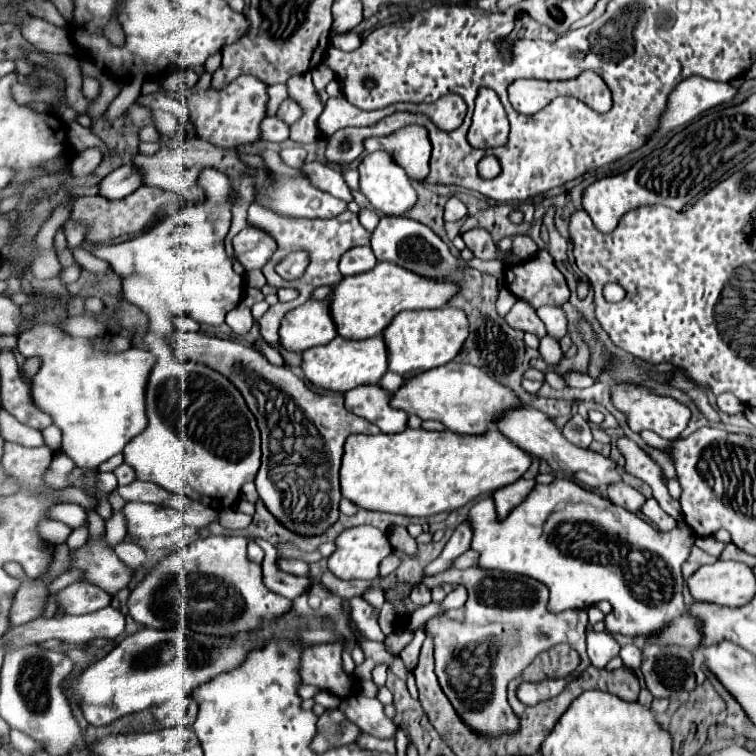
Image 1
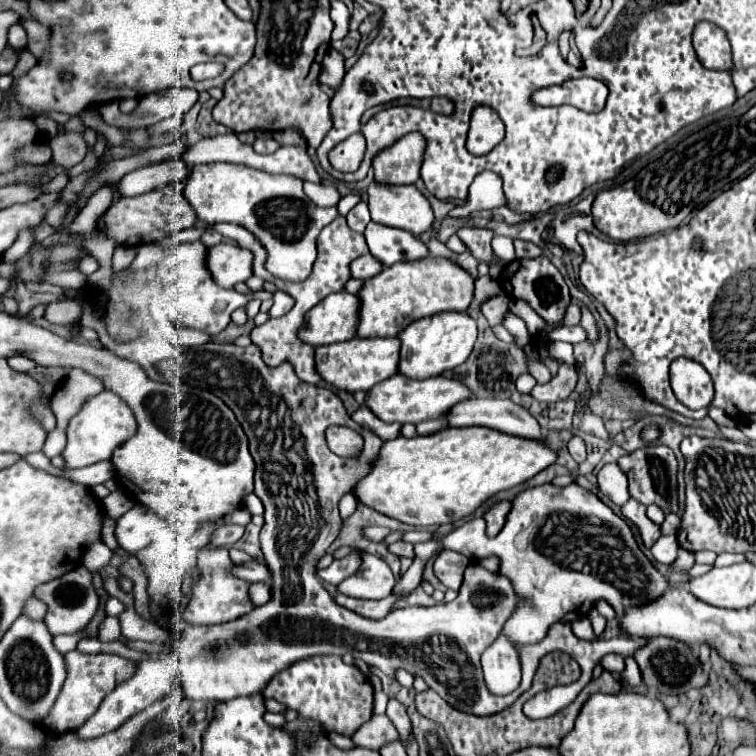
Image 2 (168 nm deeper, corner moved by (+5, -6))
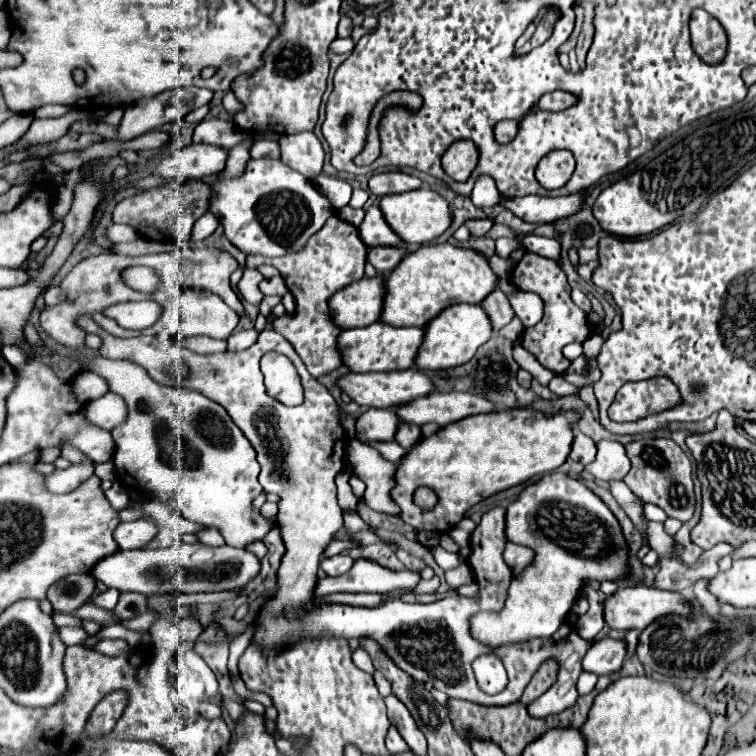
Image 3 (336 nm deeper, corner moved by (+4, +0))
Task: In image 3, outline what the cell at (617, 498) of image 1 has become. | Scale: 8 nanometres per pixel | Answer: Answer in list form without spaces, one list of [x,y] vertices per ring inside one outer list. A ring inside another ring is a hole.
[[[604,439],[598,441],[596,447],[598,447],[596,459],[584,469],[602,481],[624,479],[624,475],[630,471],[630,459],[626,455],[624,445],[614,439]]]

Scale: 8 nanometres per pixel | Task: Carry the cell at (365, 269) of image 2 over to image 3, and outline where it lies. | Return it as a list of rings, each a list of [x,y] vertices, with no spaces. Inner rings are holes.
[[[378,245],[370,251],[368,261],[376,267],[378,273],[390,273],[406,255],[406,247],[386,247],[386,245]]]

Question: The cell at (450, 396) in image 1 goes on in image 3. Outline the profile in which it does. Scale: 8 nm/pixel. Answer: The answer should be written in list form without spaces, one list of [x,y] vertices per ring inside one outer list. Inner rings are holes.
[[[416,367],[408,371],[392,371],[392,373],[346,373],[336,381],[336,385],[358,405],[378,407],[378,409],[394,409],[396,405],[410,403],[410,399],[418,399],[434,391],[432,381]]]

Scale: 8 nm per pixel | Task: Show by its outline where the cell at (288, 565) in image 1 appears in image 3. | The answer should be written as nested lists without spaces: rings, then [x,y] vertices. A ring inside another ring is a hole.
[[[202,543],[196,545],[182,545],[182,547],[168,547],[168,549],[140,549],[140,551],[116,551],[108,559],[102,559],[92,575],[110,589],[118,589],[120,593],[142,593],[146,597],[160,595],[160,593],[210,593],[210,591],[228,591],[236,587],[244,587],[250,579],[254,579],[260,571],[260,561],[248,549],[238,549],[230,545],[220,547],[206,547]]]

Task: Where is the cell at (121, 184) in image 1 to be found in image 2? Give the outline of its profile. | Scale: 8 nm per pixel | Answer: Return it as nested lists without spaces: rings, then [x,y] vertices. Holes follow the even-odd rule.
[[[169,159],[169,161],[157,163],[157,165],[147,165],[147,167],[141,167],[141,169],[127,173],[117,183],[115,189],[121,197],[143,195],[155,187],[163,187],[173,181],[181,181],[183,177],[187,177],[187,169],[189,167],[177,159]]]

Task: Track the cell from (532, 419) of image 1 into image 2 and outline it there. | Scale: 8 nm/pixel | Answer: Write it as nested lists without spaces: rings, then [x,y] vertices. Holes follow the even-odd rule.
[[[469,399],[449,411],[451,427],[489,427],[513,437],[543,441],[539,421],[521,405],[507,399]]]

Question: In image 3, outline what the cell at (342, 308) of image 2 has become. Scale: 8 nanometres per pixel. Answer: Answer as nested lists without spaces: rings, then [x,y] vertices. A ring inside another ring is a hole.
[[[384,275],[364,277],[336,291],[330,299],[334,323],[342,329],[366,327],[380,319],[384,305]]]

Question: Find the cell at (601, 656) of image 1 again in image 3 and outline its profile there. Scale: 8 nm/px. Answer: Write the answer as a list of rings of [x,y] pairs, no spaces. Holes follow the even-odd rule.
[[[582,671],[577,681],[577,691],[579,695],[586,695],[592,689],[594,689],[596,682],[598,680],[598,676],[594,673],[588,673],[587,671]]]

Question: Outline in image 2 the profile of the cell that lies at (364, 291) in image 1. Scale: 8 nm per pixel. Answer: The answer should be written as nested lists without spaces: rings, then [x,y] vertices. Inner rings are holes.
[[[427,257],[423,261],[403,261],[367,279],[357,297],[361,303],[357,337],[397,337],[407,323],[417,319],[443,311],[465,311],[473,301],[473,277],[449,259]]]

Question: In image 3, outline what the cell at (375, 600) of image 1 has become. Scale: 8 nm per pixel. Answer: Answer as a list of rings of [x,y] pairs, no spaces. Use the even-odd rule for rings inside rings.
[[[360,559],[354,567],[340,577],[318,579],[314,587],[316,597],[330,593],[388,593],[394,589],[414,589],[420,575],[412,571],[388,571],[372,561]]]

